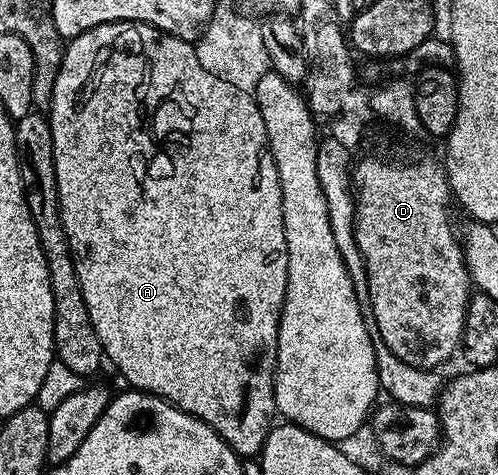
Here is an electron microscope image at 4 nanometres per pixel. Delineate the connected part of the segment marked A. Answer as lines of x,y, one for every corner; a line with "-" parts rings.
114,20
111,24
98,24
79,36
70,37
63,50
61,70
57,74
57,86
53,86
53,102
49,113
51,129
53,130
53,158
57,174
57,194
59,195
59,213
65,226
67,241
71,247
71,257
75,263
75,273
81,282
81,294
85,294
85,306
89,310
89,318
93,322
93,330
97,330
97,338
103,347
103,355
108,361
115,363
115,368
128,380
132,389
149,392
152,396
160,396
163,400
175,404
191,416
196,416
201,422
208,424
218,436
229,445
240,457
255,458
262,453
263,443
267,433
273,427
277,416
275,406
275,363
277,362
277,338
279,337
279,315
285,302
287,289
287,271
289,270
289,254
285,242
285,222
281,210
281,182
277,174
277,166
273,162
271,147
267,145
265,118
261,118
261,110
257,106
254,95
242,92
236,86
231,86
221,78
214,77
201,66
195,53
195,44
182,40
153,27
152,24
139,24
136,20

